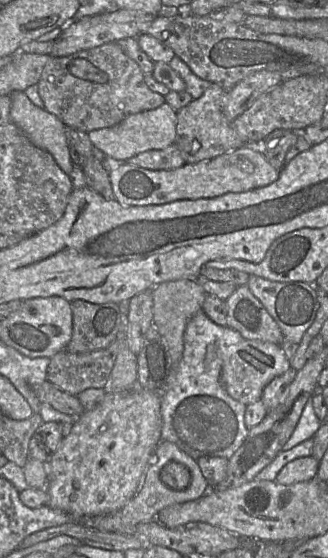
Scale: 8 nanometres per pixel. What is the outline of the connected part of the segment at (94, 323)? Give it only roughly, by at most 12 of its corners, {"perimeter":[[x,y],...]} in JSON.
{"perimeter":[[70,303],[66,350],[107,349],[121,330],[115,303]]}

